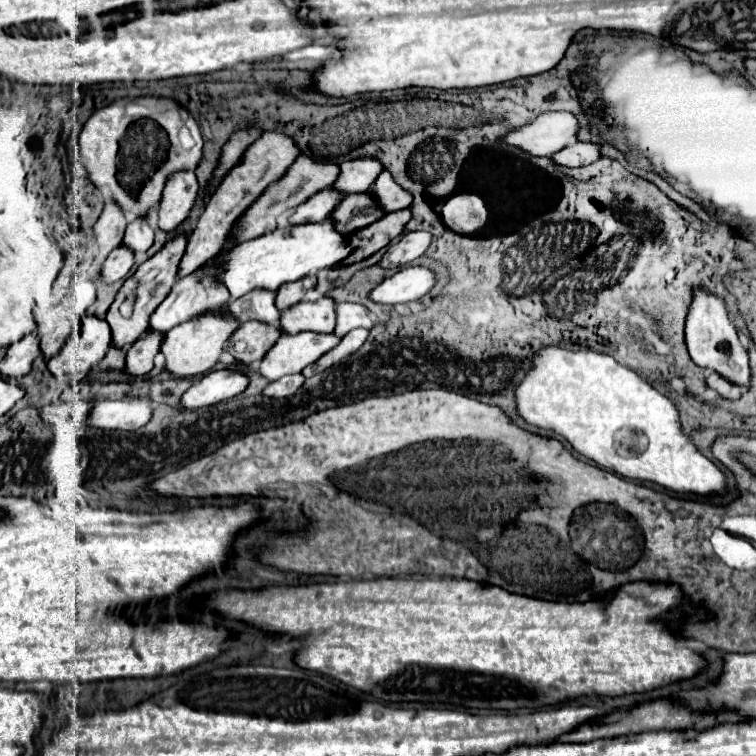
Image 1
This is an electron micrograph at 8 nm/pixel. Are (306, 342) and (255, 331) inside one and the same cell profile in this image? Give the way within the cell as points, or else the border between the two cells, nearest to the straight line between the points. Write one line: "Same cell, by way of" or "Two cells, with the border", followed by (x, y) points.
Two cells, with the border (258, 364), (283, 332)

